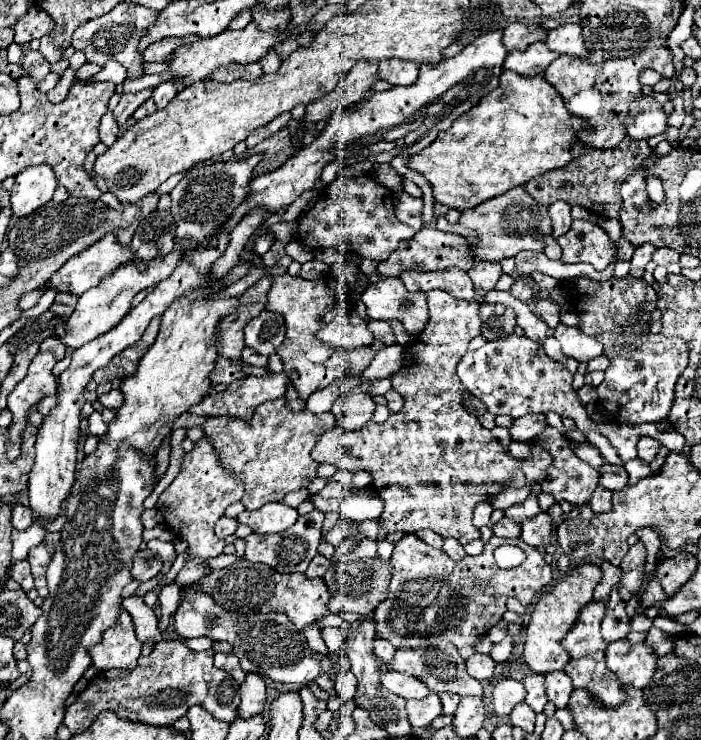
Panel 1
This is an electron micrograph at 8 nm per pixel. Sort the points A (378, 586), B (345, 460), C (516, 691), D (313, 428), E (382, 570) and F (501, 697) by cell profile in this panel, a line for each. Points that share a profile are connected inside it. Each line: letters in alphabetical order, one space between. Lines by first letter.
A E
B
C F
D

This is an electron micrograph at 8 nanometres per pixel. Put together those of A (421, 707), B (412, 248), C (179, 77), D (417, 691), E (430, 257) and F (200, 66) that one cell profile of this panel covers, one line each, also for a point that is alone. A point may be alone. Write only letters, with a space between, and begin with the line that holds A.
A
B E
C F
D

